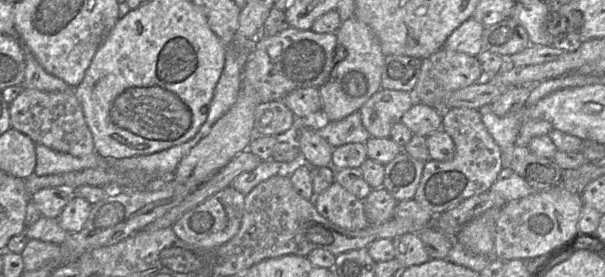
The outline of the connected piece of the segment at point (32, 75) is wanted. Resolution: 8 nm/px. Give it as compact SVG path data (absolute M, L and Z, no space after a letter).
M24 45L23 52L25 56L25 74L21 84L23 89L30 88L44 92L62 92L72 88L62 79L47 73Z

